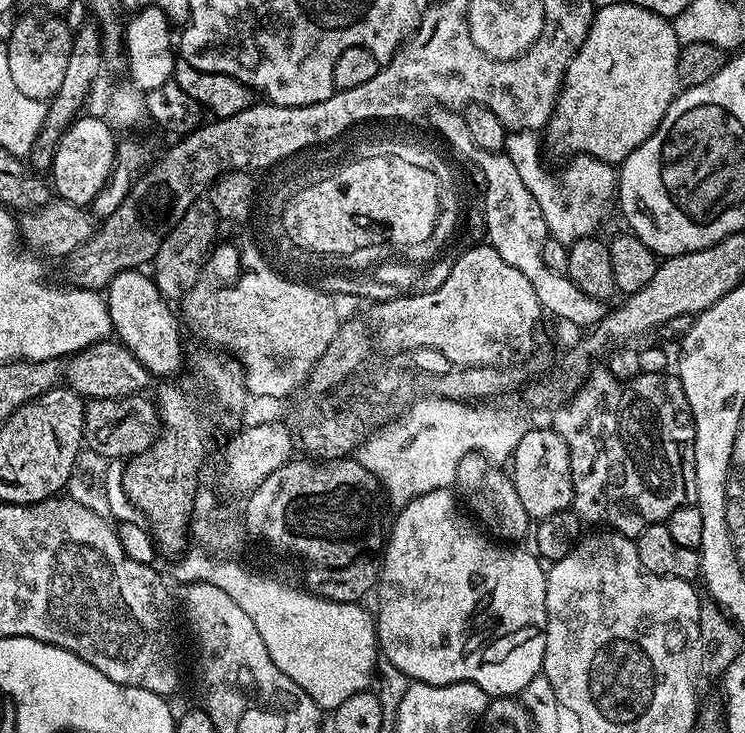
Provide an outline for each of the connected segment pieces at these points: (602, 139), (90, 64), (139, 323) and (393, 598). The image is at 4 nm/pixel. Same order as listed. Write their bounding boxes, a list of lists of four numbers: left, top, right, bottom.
[[546,2,681,166],[30,22,102,174],[106,270,186,377],[374,488,548,698]]

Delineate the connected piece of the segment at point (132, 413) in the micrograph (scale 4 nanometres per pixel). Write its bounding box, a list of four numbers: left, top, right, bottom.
[84,395,160,461]

